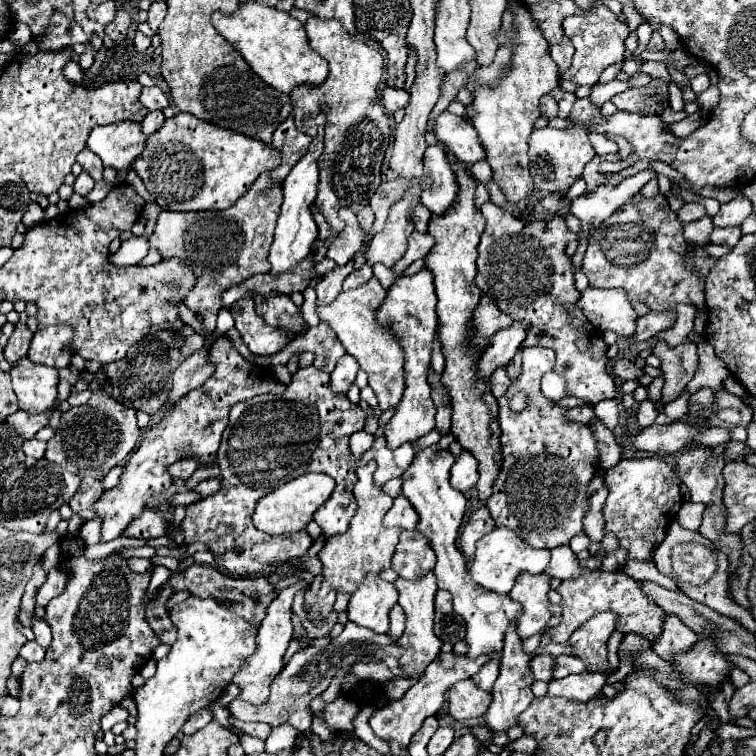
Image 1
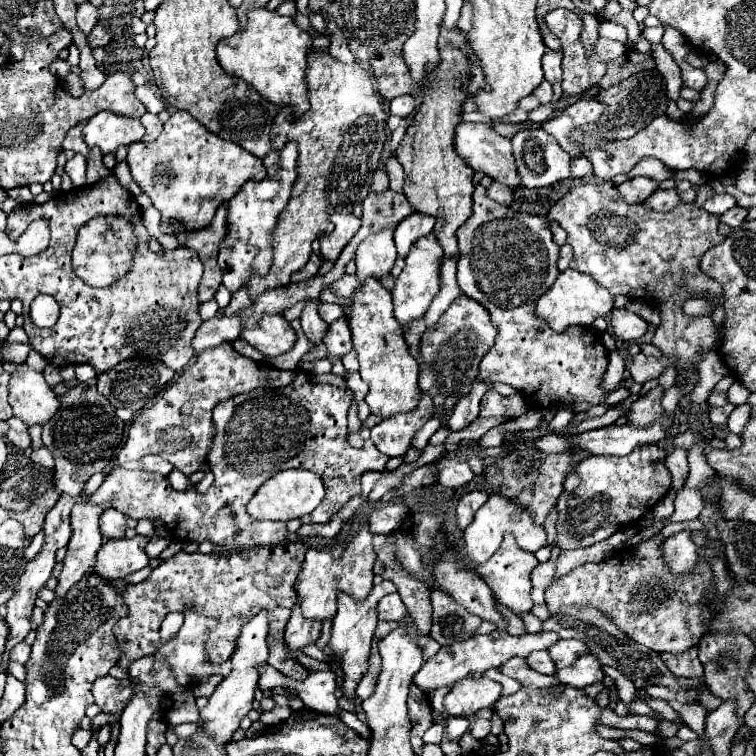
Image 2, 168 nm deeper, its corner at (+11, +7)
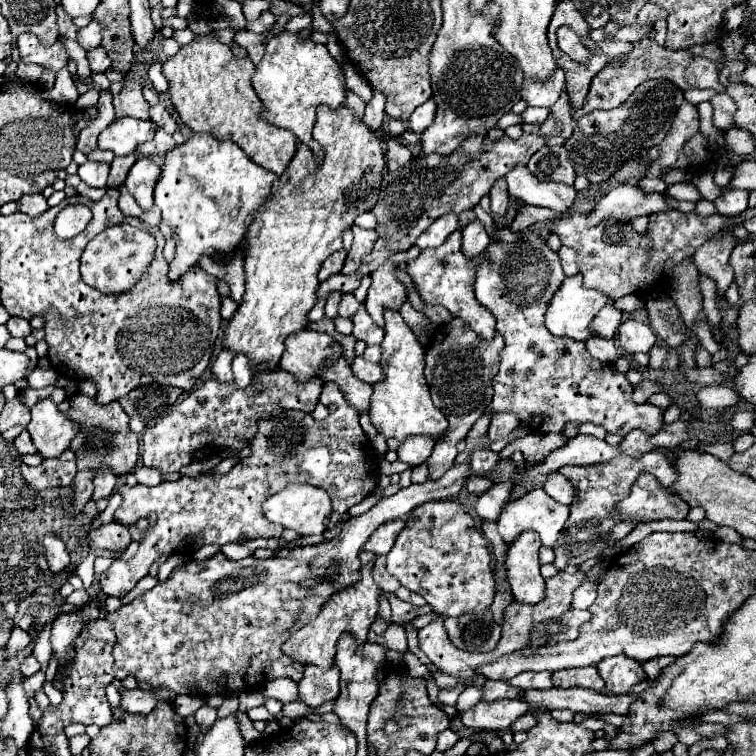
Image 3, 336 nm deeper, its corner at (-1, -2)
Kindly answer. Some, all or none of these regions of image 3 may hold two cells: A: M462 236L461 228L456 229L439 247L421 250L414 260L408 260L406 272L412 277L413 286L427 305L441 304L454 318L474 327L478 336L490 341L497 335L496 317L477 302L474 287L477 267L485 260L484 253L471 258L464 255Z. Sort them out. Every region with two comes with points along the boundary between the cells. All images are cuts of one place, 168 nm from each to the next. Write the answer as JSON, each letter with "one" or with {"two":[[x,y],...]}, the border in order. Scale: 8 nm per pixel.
{"A":"one"}

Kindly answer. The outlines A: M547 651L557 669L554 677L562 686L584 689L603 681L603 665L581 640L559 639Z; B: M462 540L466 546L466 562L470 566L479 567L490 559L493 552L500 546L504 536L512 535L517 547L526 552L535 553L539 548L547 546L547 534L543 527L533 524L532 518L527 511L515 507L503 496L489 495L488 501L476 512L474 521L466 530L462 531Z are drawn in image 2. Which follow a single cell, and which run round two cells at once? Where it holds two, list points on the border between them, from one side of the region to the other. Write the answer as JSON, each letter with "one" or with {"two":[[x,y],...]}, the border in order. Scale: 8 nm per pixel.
{"A":{"two":[[590,652],[582,655],[570,665],[557,669]]},"B":"one"}

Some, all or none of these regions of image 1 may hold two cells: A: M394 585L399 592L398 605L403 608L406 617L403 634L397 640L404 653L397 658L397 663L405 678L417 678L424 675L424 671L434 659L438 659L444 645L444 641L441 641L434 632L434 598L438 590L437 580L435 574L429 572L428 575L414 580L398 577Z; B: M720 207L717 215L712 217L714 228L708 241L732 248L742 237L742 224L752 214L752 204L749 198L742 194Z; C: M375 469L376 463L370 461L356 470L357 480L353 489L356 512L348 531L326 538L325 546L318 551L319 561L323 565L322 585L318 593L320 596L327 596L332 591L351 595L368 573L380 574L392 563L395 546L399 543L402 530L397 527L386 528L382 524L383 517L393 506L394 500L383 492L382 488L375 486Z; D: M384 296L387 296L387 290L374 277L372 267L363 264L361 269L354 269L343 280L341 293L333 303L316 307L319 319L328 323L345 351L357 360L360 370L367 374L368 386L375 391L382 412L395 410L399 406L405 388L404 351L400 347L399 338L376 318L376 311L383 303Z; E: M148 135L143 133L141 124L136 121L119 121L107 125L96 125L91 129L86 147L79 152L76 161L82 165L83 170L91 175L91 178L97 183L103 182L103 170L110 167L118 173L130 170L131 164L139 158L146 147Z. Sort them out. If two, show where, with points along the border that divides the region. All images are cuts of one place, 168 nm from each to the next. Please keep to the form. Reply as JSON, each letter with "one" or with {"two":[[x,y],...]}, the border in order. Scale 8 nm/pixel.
{"A":"one","B":{"two":[[741,226],[727,226],[714,227]]},"C":"one","D":{"two":[[373,277],[371,276],[353,289],[342,290]]},"E":{"two":[[86,145],[98,156],[104,167]]}}

